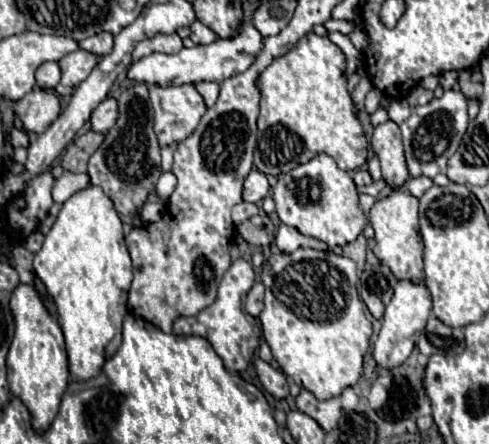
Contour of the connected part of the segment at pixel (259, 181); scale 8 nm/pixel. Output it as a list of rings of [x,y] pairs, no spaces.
[[[256,168],[248,174],[244,182],[244,200],[246,202],[260,202],[262,198],[268,196],[270,184],[262,172],[256,172]]]

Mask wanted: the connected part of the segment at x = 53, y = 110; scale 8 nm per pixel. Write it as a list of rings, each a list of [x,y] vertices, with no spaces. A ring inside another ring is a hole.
[[[32,88],[22,100],[16,102],[16,116],[20,118],[26,132],[42,134],[58,118],[60,102],[52,90]]]

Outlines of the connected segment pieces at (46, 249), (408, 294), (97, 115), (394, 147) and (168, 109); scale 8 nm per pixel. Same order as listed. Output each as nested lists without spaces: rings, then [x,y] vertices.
[[[84,188],[64,202],[52,230],[46,234],[42,250],[34,256],[34,272],[56,304],[58,324],[66,340],[70,378],[84,382],[98,376],[104,360],[114,356],[122,344],[122,320],[128,314],[128,288],[132,282],[132,262],[124,244],[122,222],[112,200],[100,188]]]
[[[398,280],[394,286],[394,296],[390,304],[386,306],[382,328],[378,332],[378,338],[374,342],[372,358],[384,366],[384,368],[396,368],[400,366],[412,352],[420,332],[424,332],[424,324],[432,312],[432,296],[428,292],[428,286],[424,282],[412,282],[412,280]]]
[[[116,98],[102,100],[96,106],[96,110],[92,112],[92,118],[90,118],[92,130],[108,132],[108,128],[112,128],[112,124],[116,124],[116,116],[118,116],[118,100]]]
[[[388,120],[384,124],[378,124],[372,134],[372,150],[378,154],[382,164],[382,178],[392,188],[400,188],[408,180],[408,168],[404,160],[404,146],[400,128],[396,122]]]
[[[192,84],[170,88],[150,86],[150,100],[160,148],[184,142],[206,112],[204,98]]]

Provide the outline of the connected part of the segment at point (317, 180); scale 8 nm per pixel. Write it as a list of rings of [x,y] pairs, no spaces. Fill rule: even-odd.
[[[320,154],[306,164],[284,174],[272,194],[278,218],[304,236],[326,242],[328,246],[346,246],[354,242],[368,224],[368,216],[358,204],[358,190],[348,172],[340,170],[334,158]]]

